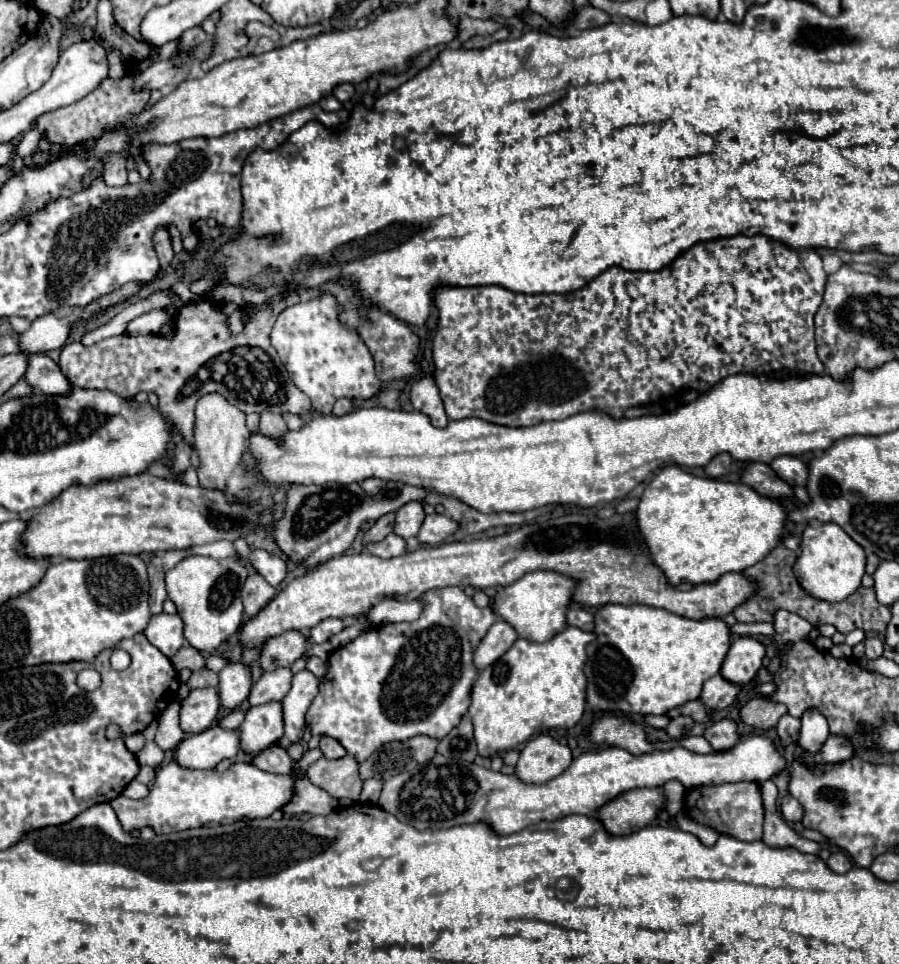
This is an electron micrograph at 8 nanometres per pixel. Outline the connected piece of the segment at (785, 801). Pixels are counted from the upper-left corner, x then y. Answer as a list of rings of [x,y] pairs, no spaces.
[[[785,795],[785,797],[781,799],[781,813],[783,813],[785,821],[797,823],[797,821],[801,821],[801,817],[803,817],[803,807],[799,805],[799,801],[797,801],[795,797]]]

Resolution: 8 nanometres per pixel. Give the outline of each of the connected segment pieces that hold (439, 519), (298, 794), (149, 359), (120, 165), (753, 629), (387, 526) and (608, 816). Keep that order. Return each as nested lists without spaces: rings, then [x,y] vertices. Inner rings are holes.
[[[433,513],[427,515],[419,533],[417,533],[417,541],[423,545],[439,545],[443,543],[449,535],[453,535],[457,531],[457,523],[445,515]]]
[[[309,749],[299,761],[293,765],[293,777],[295,777],[295,797],[287,805],[283,805],[283,813],[287,815],[299,815],[299,813],[311,813],[311,815],[327,815],[331,813],[339,803],[323,789],[315,787],[311,781],[307,781],[307,765],[311,765],[311,759],[319,759],[319,749]]]
[[[287,297],[287,301],[275,301],[267,311],[257,311],[235,337],[229,335],[223,315],[209,301],[185,305],[177,311],[175,337],[171,341],[161,335],[117,335],[91,347],[71,343],[63,347],[59,367],[75,387],[107,389],[125,401],[135,399],[141,391],[155,393],[159,397],[159,413],[171,425],[171,431],[183,437],[167,447],[167,467],[173,473],[173,481],[183,483],[183,473],[191,467],[195,405],[199,397],[219,393],[245,415],[263,411],[305,415],[313,411],[309,397],[295,387],[269,341],[279,311],[295,301],[297,297]]]
[[[117,153],[117,155],[109,155],[105,159],[105,175],[103,175],[107,185],[113,187],[121,187],[127,185],[127,153]]]
[[[735,623],[731,625],[731,633],[737,633],[737,635],[767,635],[773,636],[775,630],[772,623]]]
[[[387,513],[381,519],[377,519],[375,525],[369,531],[365,531],[365,535],[363,535],[363,547],[369,545],[369,543],[383,541],[393,531],[393,521],[395,521],[395,513]]]
[[[631,789],[607,801],[607,805],[603,805],[601,809],[597,809],[595,819],[603,821],[607,833],[623,837],[655,821],[657,811],[663,805],[665,799],[661,789]]]

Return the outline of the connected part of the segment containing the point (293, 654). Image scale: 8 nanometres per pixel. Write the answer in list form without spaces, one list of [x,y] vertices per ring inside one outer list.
[[[287,631],[285,635],[271,637],[265,641],[261,655],[259,655],[259,665],[263,671],[271,671],[277,667],[291,667],[295,659],[299,659],[305,649],[307,649],[307,635],[299,631]]]

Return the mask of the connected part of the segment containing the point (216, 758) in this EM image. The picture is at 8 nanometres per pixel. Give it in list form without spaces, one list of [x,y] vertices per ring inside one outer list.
[[[209,727],[203,733],[187,735],[175,749],[175,761],[187,769],[213,769],[221,759],[231,759],[239,753],[237,731]]]

